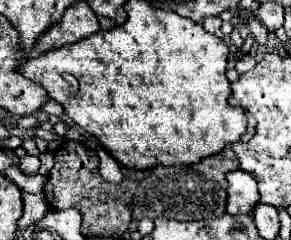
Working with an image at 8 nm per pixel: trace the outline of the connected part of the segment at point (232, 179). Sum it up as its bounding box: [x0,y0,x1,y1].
[226,172,258,216]

